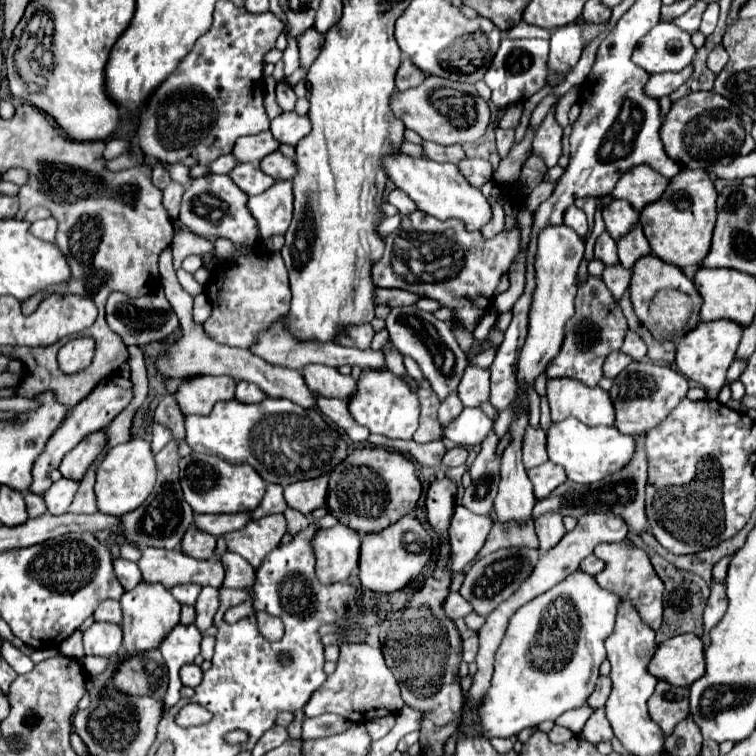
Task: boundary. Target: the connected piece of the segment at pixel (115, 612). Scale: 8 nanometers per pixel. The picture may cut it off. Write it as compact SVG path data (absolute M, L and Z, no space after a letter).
M118 600L100 602L100 606L98 606L96 612L94 612L94 620L98 620L98 622L114 622L114 624L120 624L120 622L122 622L120 602L118 602Z

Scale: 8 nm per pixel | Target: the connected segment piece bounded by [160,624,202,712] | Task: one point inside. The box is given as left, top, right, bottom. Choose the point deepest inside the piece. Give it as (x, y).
(182, 645)

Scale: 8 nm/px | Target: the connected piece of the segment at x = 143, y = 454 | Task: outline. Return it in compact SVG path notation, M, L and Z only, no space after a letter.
M132 438L126 444L118 444L112 450L108 450L106 458L100 462L96 470L96 500L98 500L98 512L110 514L110 516L122 516L126 512L136 510L152 492L156 482L156 464L154 454L150 450L150 444L142 438Z

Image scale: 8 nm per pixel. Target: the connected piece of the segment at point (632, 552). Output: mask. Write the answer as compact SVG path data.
M622 540L622 542L616 542L616 544L598 544L594 554L596 558L600 558L606 566L600 574L596 574L596 582L618 594L622 600L630 600L630 604L638 610L642 622L646 622L646 626L650 626L652 630L658 630L660 624L662 624L662 612L664 612L664 582L658 578L658 574L654 572L648 556L644 550L632 546L624 546L624 544L630 544L628 540Z

